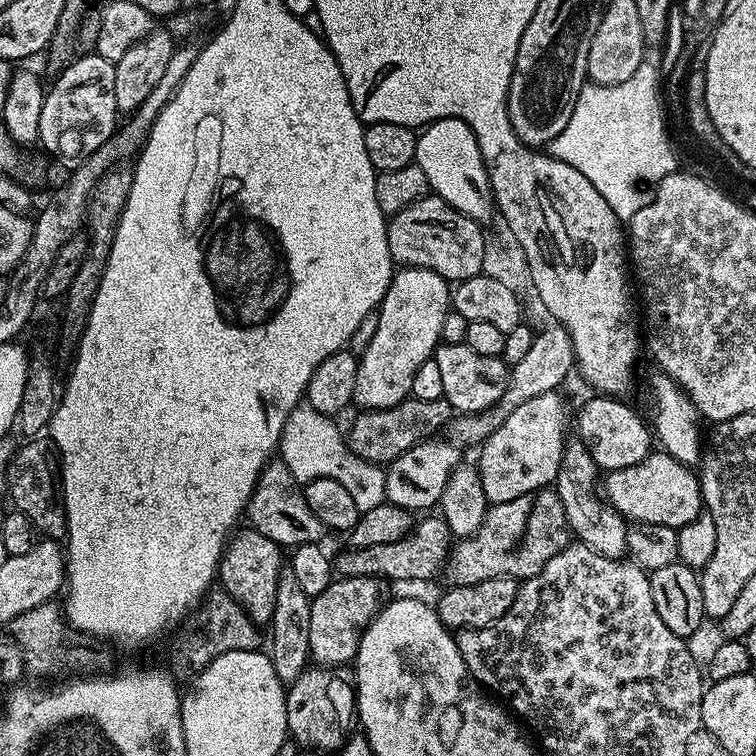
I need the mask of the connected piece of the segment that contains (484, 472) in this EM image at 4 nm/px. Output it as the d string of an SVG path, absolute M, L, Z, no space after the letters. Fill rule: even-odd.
M554 391L522 402L522 406L479 445L478 467L489 505L514 502L514 498L522 498L522 494L555 485L566 443L564 431L568 428L568 412L560 395Z

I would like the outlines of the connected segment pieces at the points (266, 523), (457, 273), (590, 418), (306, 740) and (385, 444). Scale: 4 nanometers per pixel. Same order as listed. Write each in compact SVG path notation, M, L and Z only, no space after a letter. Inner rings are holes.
M273 458L260 472L258 482L252 491L252 499L246 509L247 523L258 534L266 534L270 542L291 550L299 544L320 544L326 529L317 516L306 506L301 481L284 464L283 460Z
M429 194L392 215L386 224L386 243L393 265L429 268L443 280L459 282L483 273L486 237L480 228L477 221L448 205L442 197Z
M592 394L580 412L579 439L583 440L597 469L605 473L622 470L642 462L653 451L654 436L649 425L623 399L607 394Z
M309 666L286 688L286 722L289 737L304 748L343 748L358 724L353 681L335 668Z
M443 398L434 402L421 400L403 400L398 406L389 408L370 408L355 413L352 425L346 428L346 443L355 456L361 456L371 464L387 466L406 450L423 440L435 437L436 432L445 427L453 419L454 410L450 402Z

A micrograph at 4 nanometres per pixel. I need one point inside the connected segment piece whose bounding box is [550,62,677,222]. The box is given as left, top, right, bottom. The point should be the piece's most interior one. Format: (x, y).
(615, 138)

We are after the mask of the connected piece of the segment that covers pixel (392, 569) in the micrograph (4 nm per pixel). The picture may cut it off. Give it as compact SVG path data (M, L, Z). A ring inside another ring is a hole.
M428 514L425 520L417 519L414 530L398 542L385 542L382 546L369 548L345 547L345 552L335 553L334 568L341 577L374 576L388 580L432 580L445 571L448 553L454 543L443 516Z

